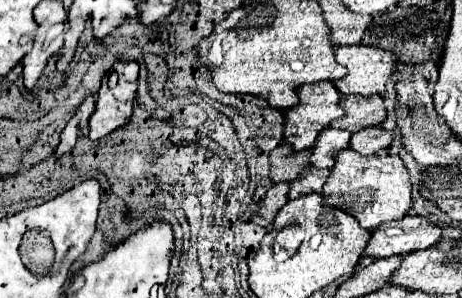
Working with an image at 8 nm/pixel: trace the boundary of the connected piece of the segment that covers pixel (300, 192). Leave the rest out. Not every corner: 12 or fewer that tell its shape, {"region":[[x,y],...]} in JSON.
{"region":[[311,165],[289,185],[289,199],[321,193],[329,169]]}

